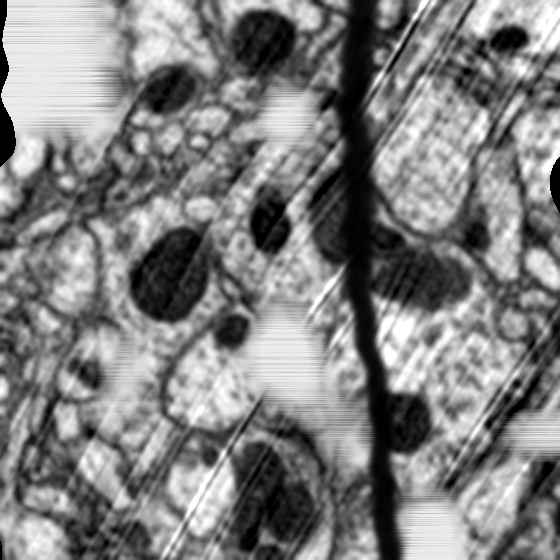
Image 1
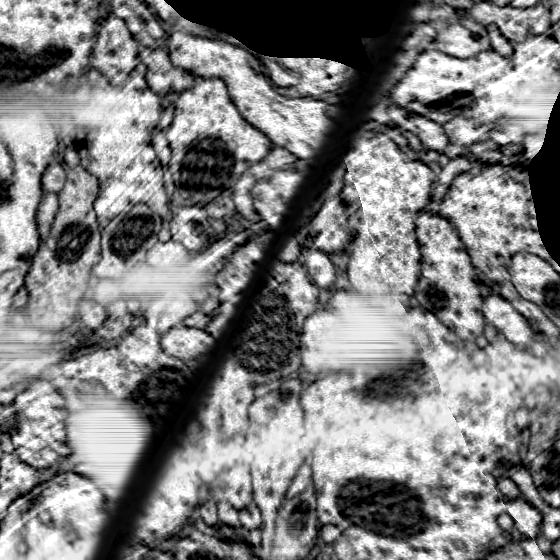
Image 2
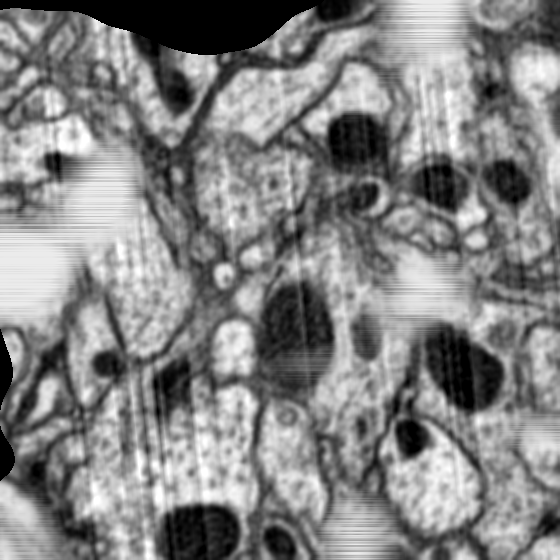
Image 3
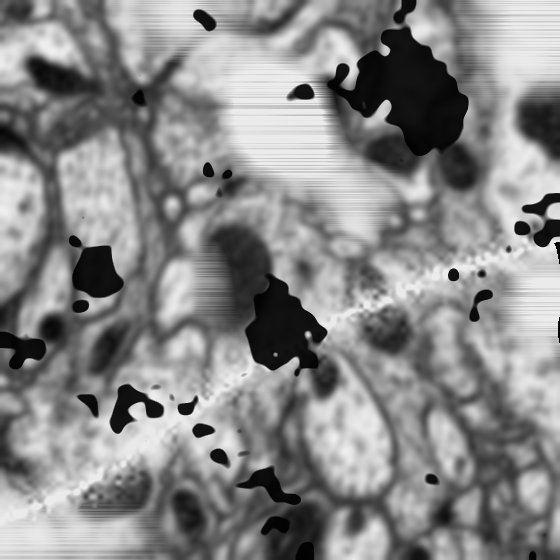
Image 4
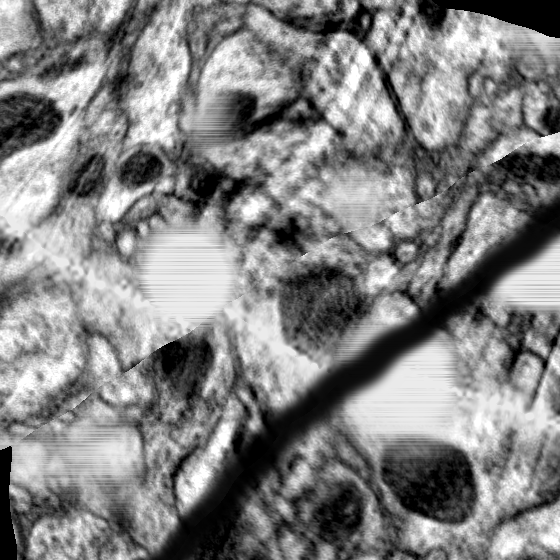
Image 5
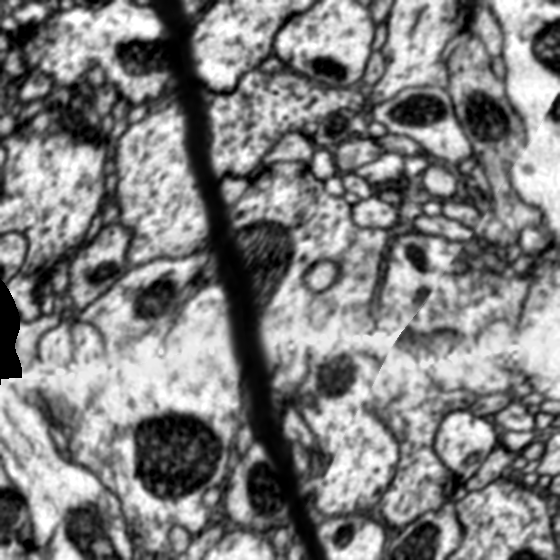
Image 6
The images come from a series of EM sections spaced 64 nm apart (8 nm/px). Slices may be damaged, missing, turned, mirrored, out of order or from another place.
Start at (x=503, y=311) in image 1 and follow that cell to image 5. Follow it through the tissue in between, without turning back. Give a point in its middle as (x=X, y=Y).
(x=530, y=371)

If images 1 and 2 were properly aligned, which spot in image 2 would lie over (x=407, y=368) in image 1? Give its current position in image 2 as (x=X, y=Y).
(x=392, y=455)

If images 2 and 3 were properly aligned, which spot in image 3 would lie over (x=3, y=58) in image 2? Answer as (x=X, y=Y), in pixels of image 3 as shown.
(x=544, y=5)

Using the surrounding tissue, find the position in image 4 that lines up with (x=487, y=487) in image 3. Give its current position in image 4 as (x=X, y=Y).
(x=399, y=453)

